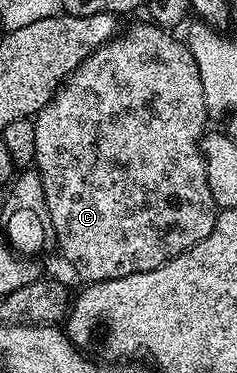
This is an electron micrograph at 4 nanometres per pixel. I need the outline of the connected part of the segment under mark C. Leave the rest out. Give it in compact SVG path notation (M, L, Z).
M154 23L146 24L135 25L132 29L124 28L106 45L90 53L77 66L74 73L63 82L63 86L56 91L55 98L33 118L37 135L34 164L38 168L45 187L46 220L51 221L52 227L55 228L55 237L59 240L59 249L63 252L64 259L84 277L82 280L87 283L108 281L141 271L153 271L166 261L180 257L184 251L201 243L201 239L205 239L213 231L217 220L217 206L209 191L209 179L205 175L203 153L199 150L199 142L205 136L205 130L208 128L206 127L207 117L209 118L205 91L201 87L203 73L197 71L197 63L193 59L190 48L184 42L182 45L175 38L174 32L161 29Z

